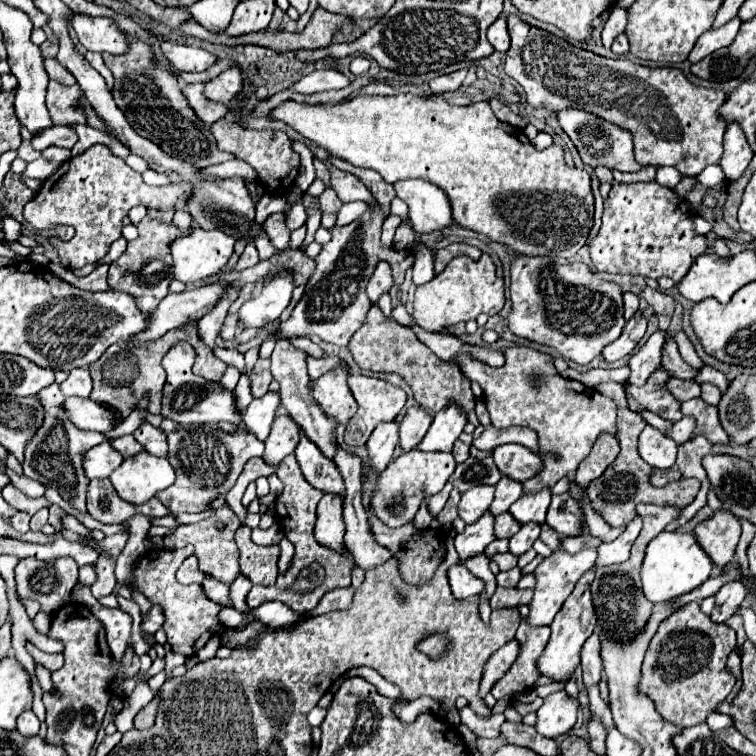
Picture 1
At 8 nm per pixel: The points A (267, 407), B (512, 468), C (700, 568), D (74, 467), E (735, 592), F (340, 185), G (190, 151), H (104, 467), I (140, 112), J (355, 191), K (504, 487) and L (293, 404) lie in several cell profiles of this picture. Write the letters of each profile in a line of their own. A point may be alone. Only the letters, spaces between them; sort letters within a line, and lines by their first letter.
A
B
C
D
E
F J
G I
H
K
L

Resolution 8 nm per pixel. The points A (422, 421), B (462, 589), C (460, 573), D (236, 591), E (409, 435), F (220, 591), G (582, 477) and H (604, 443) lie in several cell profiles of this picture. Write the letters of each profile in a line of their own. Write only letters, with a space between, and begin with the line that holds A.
A E
B C
D
F
G H

